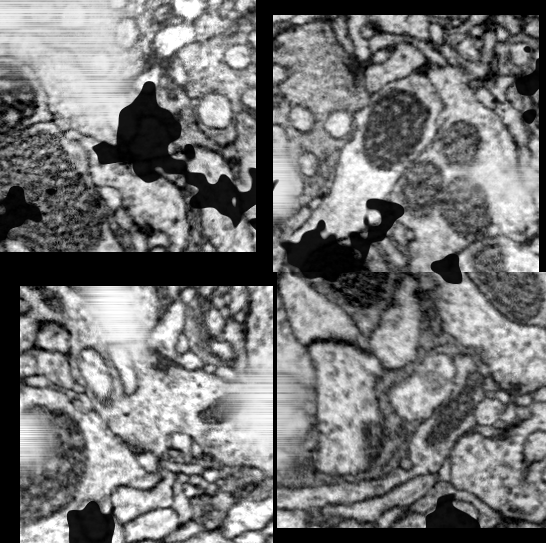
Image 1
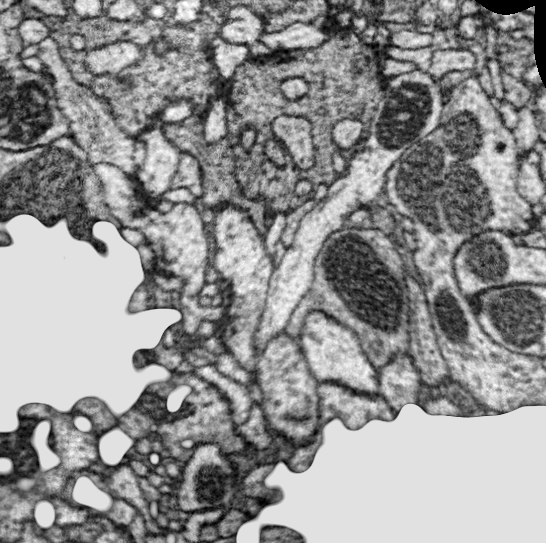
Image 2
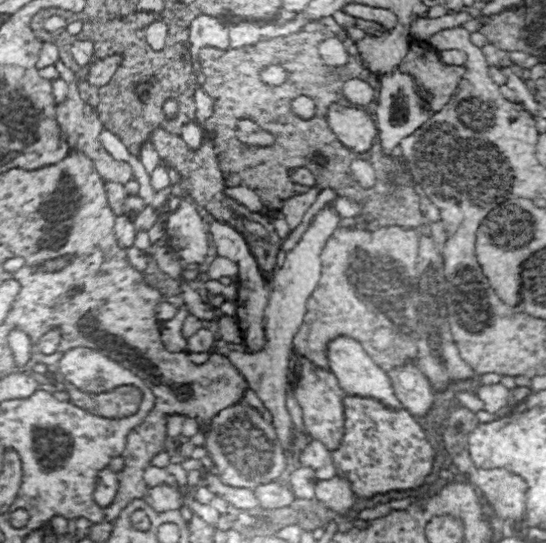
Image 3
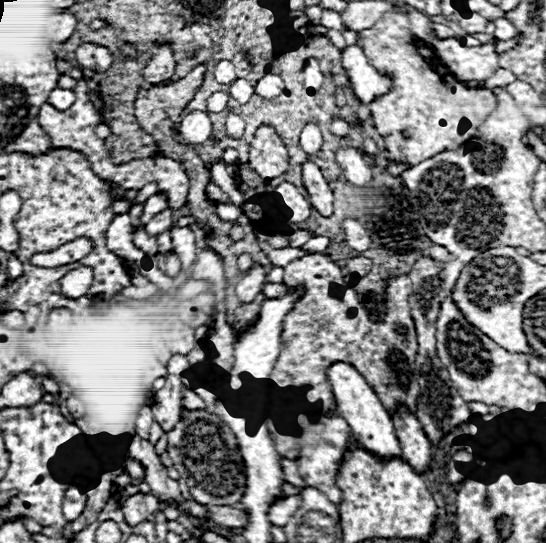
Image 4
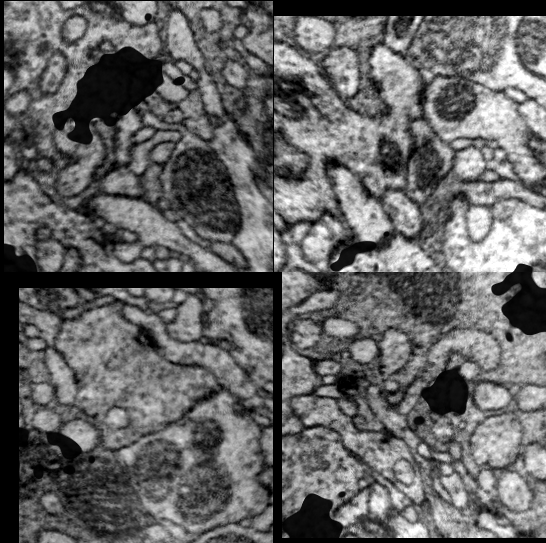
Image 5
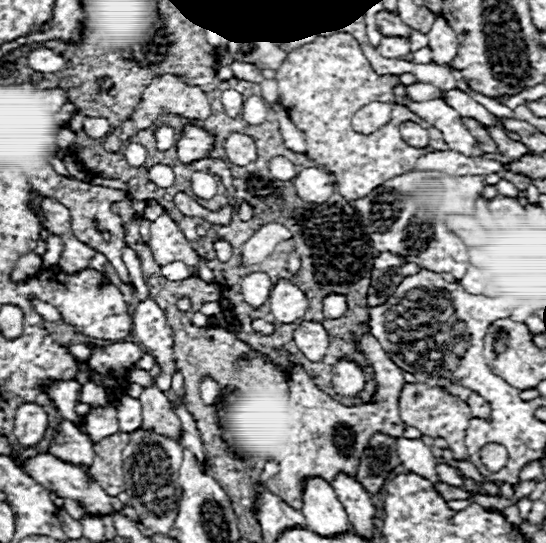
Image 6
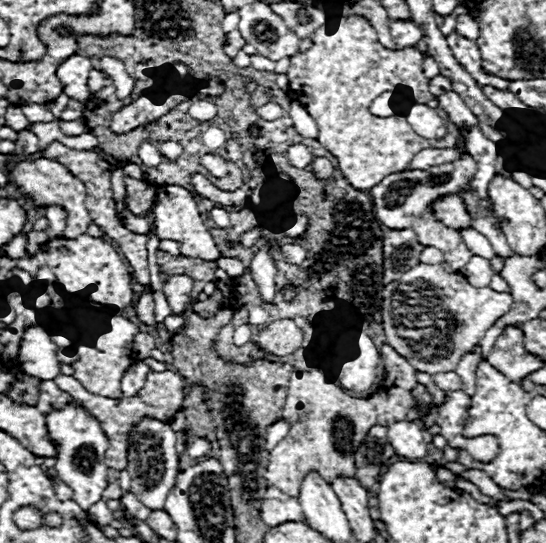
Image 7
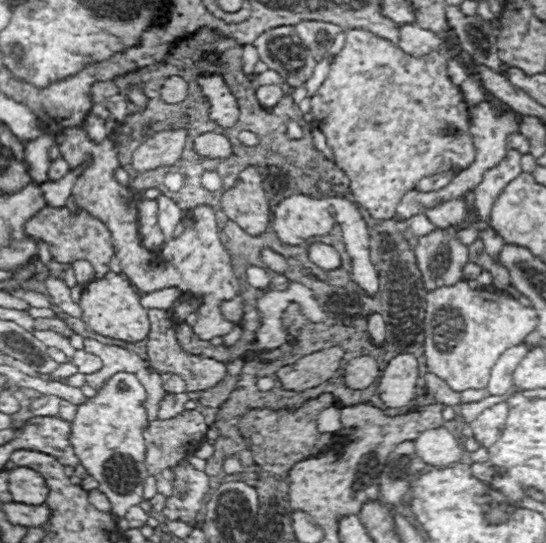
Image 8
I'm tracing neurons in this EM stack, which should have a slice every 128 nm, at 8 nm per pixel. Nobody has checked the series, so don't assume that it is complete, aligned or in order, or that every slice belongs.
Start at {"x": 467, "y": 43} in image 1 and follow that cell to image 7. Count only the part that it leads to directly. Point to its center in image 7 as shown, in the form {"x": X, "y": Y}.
{"x": 406, "y": 35}

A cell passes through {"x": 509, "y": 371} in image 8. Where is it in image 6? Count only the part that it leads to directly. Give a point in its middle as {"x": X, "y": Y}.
{"x": 481, "y": 409}

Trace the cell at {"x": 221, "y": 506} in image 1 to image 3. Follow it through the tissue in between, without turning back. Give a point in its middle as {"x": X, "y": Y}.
{"x": 247, "y": 452}

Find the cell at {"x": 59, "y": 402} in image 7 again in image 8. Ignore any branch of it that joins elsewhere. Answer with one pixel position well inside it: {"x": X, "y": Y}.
{"x": 67, "y": 411}

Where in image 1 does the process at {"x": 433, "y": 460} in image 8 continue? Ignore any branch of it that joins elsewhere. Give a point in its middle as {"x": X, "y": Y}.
{"x": 487, "y": 412}

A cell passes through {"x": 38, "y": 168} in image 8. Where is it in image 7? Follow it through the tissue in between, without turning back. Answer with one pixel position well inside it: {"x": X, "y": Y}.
{"x": 35, "y": 113}

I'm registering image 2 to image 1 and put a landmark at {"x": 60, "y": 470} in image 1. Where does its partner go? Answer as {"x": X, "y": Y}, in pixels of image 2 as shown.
{"x": 21, "y": 453}

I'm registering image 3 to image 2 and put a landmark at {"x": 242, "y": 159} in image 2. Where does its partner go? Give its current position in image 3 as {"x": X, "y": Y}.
{"x": 225, "y": 145}

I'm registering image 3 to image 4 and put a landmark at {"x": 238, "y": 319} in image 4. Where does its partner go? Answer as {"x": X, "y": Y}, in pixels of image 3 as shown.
{"x": 260, "y": 298}

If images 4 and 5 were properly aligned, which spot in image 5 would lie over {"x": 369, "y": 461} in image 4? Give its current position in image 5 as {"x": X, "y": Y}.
{"x": 350, "y": 224}

